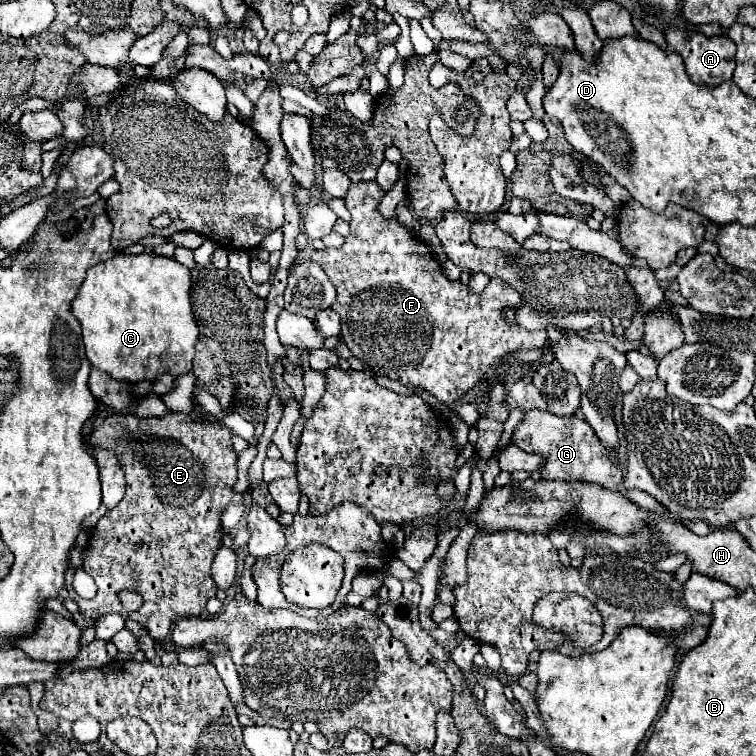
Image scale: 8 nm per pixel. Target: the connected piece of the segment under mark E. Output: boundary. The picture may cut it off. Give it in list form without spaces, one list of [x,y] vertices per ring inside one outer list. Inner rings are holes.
[[[120,412],[108,416],[108,422],[92,432],[90,444],[116,452],[118,462],[126,472],[126,494],[122,502],[114,510],[108,510],[106,516],[96,524],[90,548],[86,550],[86,562],[82,570],[94,578],[98,594],[92,600],[70,594],[70,598],[78,602],[84,616],[98,620],[116,612],[124,620],[130,618],[146,626],[154,640],[164,640],[178,618],[198,616],[206,608],[206,602],[216,596],[218,586],[212,580],[210,564],[222,546],[224,532],[220,518],[228,506],[242,502],[234,502],[232,488],[238,460],[232,452],[232,430],[222,426],[206,412],[204,418],[208,424],[198,424],[194,416],[178,412],[168,412],[162,418],[138,418],[132,412]],[[122,590],[134,590],[144,598],[140,610],[128,612],[122,608],[118,598]]]

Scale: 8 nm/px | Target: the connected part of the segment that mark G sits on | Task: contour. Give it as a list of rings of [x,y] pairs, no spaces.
[[[538,410],[526,412],[526,418],[512,434],[512,444],[526,452],[538,452],[540,456],[546,456],[546,464],[540,468],[540,474],[546,480],[586,480],[616,492],[624,478],[622,466],[608,458],[608,450],[602,446],[590,424],[586,424],[586,420],[578,420],[576,416],[556,416],[552,412]]]

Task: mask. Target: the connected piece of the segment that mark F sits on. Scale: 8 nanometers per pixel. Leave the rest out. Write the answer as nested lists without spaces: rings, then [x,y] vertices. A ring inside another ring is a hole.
[[[374,180],[352,184],[344,198],[346,208],[352,214],[346,242],[338,250],[314,250],[310,256],[322,266],[336,288],[338,296],[332,310],[336,310],[342,320],[340,338],[366,368],[406,386],[422,386],[438,400],[450,404],[474,388],[500,356],[516,350],[542,348],[546,344],[546,332],[528,332],[502,320],[502,308],[506,308],[506,304],[516,306],[522,302],[514,288],[500,278],[492,278],[482,294],[472,294],[466,284],[448,280],[440,262],[434,260],[430,248],[422,240],[408,232],[396,216],[384,218],[380,214],[378,204],[382,196],[384,190]]]

